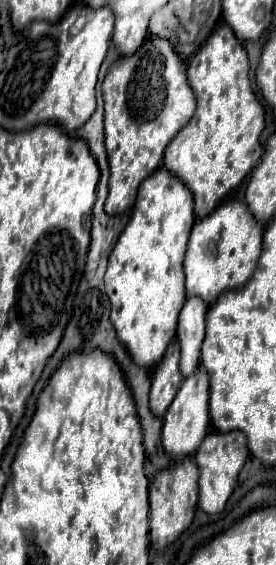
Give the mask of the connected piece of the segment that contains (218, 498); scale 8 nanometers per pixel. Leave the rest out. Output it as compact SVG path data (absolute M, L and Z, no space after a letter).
M212 430L210 436L206 436L206 440L200 444L198 452L192 458L200 468L200 500L198 500L198 506L206 514L220 514L224 510L230 494L234 492L234 486L238 482L238 474L240 474L240 470L242 470L242 466L248 458L246 436L238 430L232 430L232 432L226 432L226 434Z

